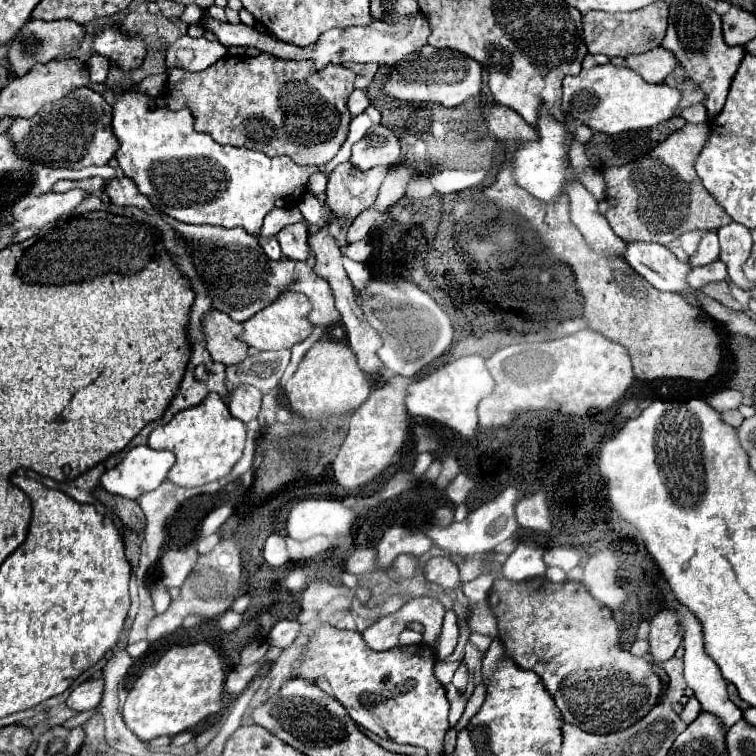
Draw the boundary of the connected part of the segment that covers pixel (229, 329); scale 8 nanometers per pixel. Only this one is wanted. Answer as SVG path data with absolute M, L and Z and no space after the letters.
M213 310L205 318L207 350L215 362L225 366L239 364L249 356L249 346L237 338L243 332L243 324L231 320L227 314Z

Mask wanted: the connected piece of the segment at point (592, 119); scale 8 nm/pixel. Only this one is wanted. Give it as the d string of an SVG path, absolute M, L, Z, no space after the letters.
M595 66L581 70L577 76L563 80L561 110L575 120L585 122L595 132L619 134L627 130L651 128L675 116L681 102L681 92L667 84L647 84L637 72L625 66Z

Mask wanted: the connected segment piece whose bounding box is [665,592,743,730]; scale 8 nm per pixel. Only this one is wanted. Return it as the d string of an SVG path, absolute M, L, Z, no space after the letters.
M671 592L665 594L665 598L671 602L671 606L679 612L681 616L681 624L685 626L685 636L683 636L683 648L685 648L685 680L689 684L689 688L693 688L695 692L695 698L701 702L701 708L719 716L723 720L723 728L729 730L733 724L738 722L742 718L742 711L729 700L727 696L727 690L725 690L725 680L719 672L719 668L715 666L715 662L703 652L703 634L701 634L701 628L699 628L699 620L695 620L695 616L691 616L689 610L685 610L673 596Z

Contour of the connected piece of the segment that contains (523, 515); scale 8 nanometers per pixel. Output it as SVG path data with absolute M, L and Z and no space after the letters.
M527 496L525 500L521 498L515 506L515 518L517 524L529 530L537 532L547 532L551 528L549 520L549 508L545 500L535 500L533 496Z

